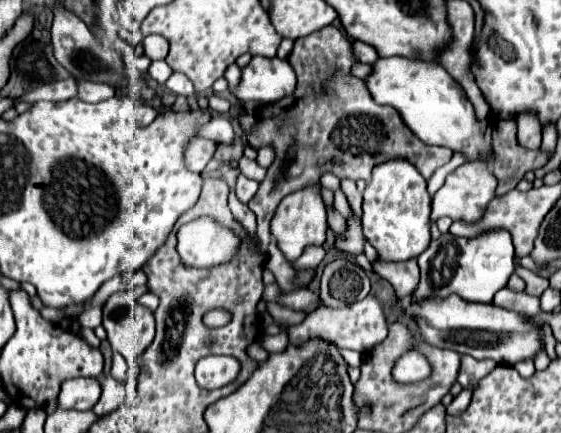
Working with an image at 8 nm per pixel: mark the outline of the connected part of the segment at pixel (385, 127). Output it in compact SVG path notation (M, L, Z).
M325 26L323 30L295 40L289 62L297 74L297 90L281 104L267 104L257 114L259 122L255 132L247 134L249 144L273 144L277 152L267 178L249 202L249 210L257 216L257 236L263 248L269 246L269 222L279 202L291 192L317 184L323 172L333 172L337 178L363 178L369 182L375 166L403 158L429 180L439 166L451 160L453 150L423 144L405 126L395 108L377 104L365 88L365 82L349 74L349 68L355 64L351 40L335 26Z

